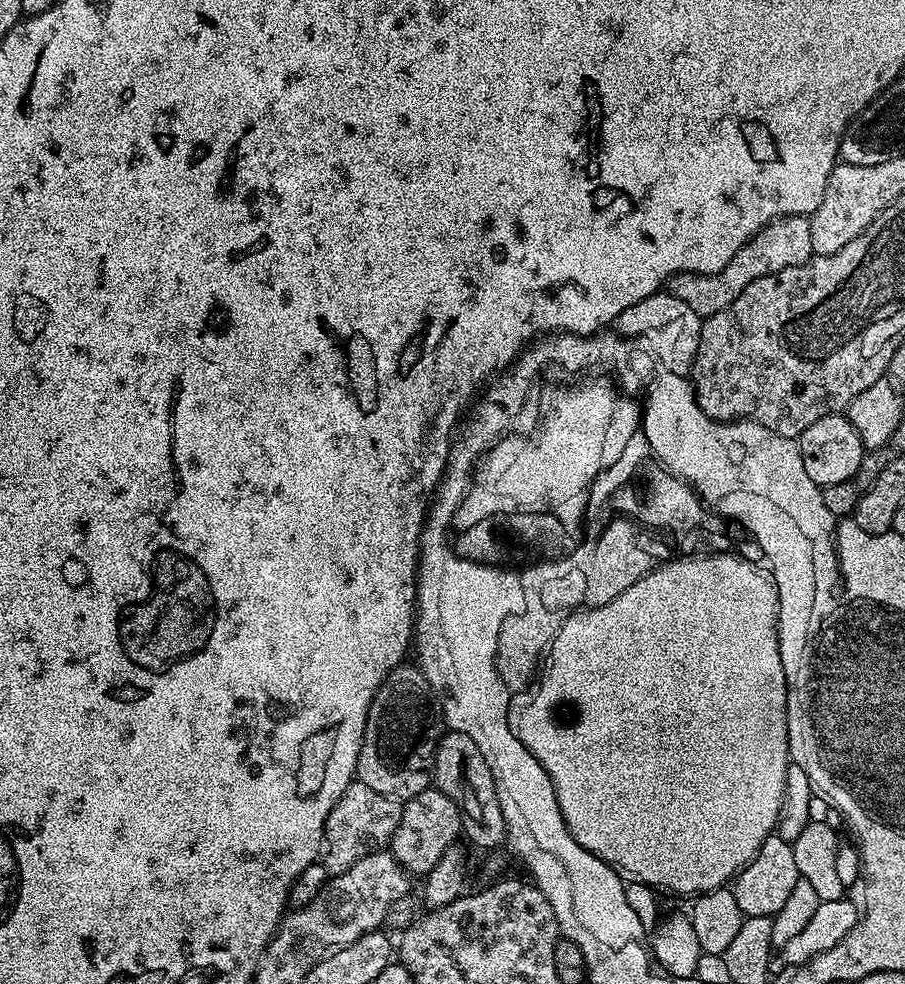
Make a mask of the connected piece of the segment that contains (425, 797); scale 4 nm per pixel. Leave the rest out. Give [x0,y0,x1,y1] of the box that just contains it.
[390,786,462,878]

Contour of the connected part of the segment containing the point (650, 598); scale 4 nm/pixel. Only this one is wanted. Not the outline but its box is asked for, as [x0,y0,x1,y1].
[514,556,790,897]

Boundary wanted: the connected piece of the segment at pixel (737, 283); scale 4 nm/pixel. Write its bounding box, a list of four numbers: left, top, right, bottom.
[666,216,812,318]

